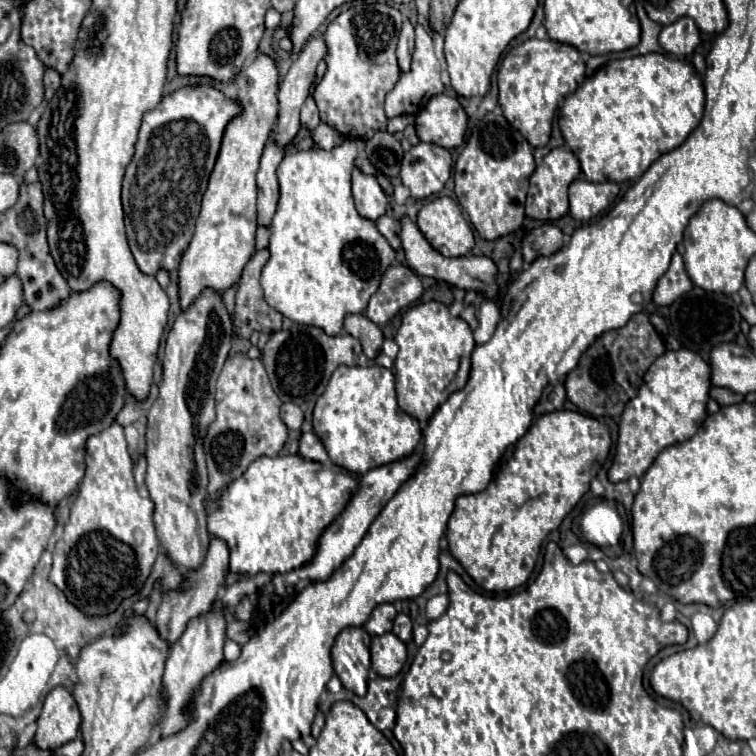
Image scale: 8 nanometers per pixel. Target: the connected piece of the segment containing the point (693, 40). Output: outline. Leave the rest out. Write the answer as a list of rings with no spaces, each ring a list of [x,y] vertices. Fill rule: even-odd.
[[[682,17],[670,25],[664,25],[660,31],[660,45],[678,57],[688,57],[700,43],[700,31],[690,17]]]

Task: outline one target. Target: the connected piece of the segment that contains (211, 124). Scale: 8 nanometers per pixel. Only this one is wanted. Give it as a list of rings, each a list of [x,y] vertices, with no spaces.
[[[188,85],[162,97],[158,107],[150,109],[142,117],[136,151],[126,167],[122,181],[122,205],[126,215],[126,235],[130,251],[146,275],[156,275],[160,267],[174,271],[180,265],[180,257],[194,235],[194,223],[198,219],[200,201],[208,185],[208,177],[214,169],[220,143],[226,125],[242,113],[242,105],[236,99],[226,97],[212,85]]]

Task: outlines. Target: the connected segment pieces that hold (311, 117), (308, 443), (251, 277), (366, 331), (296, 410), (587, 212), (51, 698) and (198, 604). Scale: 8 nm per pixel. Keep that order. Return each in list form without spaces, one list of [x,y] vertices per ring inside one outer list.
[[[308,95],[308,99],[304,101],[304,107],[302,107],[302,113],[300,113],[300,121],[310,127],[310,129],[316,129],[316,125],[320,123],[320,117],[318,117],[318,107],[314,103],[314,97]]]
[[[304,433],[300,437],[300,455],[304,459],[310,459],[310,461],[316,461],[316,463],[328,463],[330,461],[322,441],[314,433]]]
[[[258,249],[246,263],[242,279],[236,291],[236,331],[242,339],[248,339],[252,331],[276,333],[282,327],[282,315],[272,309],[262,295],[260,273],[268,261],[268,249]]]
[[[358,313],[358,315],[348,315],[348,317],[346,317],[344,329],[346,329],[352,337],[360,339],[362,349],[364,349],[364,353],[366,353],[368,359],[374,359],[374,357],[376,357],[376,353],[378,353],[378,349],[382,347],[384,341],[382,331],[378,329],[376,323],[372,323],[366,315]]]
[[[284,403],[282,409],[280,409],[280,415],[282,415],[282,421],[286,423],[288,429],[300,429],[300,425],[304,421],[302,409],[294,403]]]
[[[576,179],[570,185],[570,215],[578,221],[590,221],[592,217],[606,211],[618,197],[620,189],[612,181],[590,183],[586,179]]]
[[[54,687],[46,699],[38,717],[38,731],[34,743],[40,749],[58,749],[64,743],[78,737],[80,709],[72,693],[66,687]]]
[[[212,539],[210,541],[210,549],[206,553],[206,559],[204,563],[200,565],[200,569],[188,573],[188,579],[190,579],[190,587],[186,591],[174,591],[174,593],[168,593],[160,607],[158,607],[158,613],[156,613],[156,621],[154,621],[154,627],[156,631],[160,633],[162,639],[166,639],[166,643],[172,647],[176,643],[176,639],[184,633],[186,625],[190,619],[196,619],[204,613],[208,613],[212,607],[214,607],[214,601],[218,597],[218,589],[220,585],[224,583],[226,579],[226,571],[228,571],[228,547],[224,541],[220,539]]]

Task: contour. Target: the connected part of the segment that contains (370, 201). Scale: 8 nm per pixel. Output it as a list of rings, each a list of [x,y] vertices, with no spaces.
[[[354,167],[352,171],[352,195],[356,201],[356,209],[362,217],[376,221],[380,215],[386,213],[388,197],[378,179],[374,179],[374,175],[358,171],[358,167]]]

